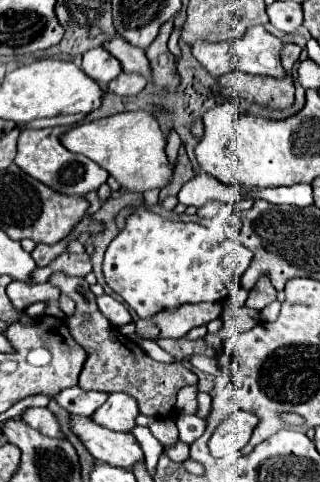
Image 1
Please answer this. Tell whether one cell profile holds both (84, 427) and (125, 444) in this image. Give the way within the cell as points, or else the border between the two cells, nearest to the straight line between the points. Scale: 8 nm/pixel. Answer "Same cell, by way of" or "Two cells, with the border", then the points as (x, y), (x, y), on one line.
Same cell, by way of (105, 442)

